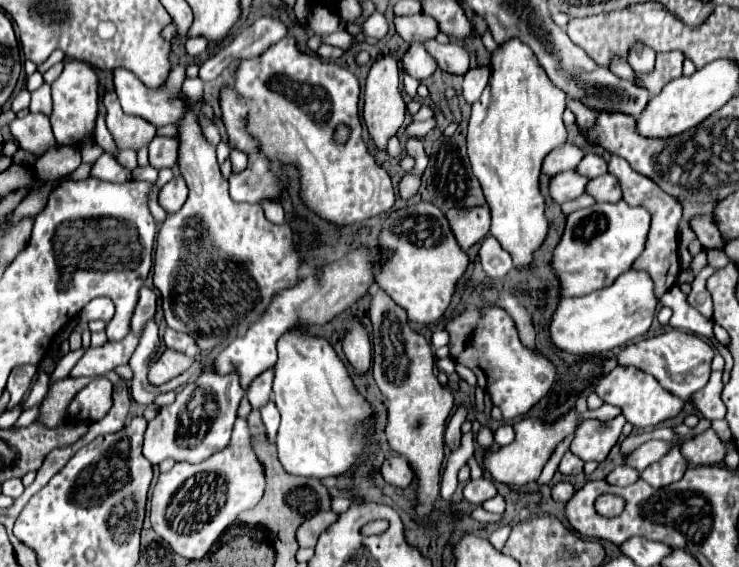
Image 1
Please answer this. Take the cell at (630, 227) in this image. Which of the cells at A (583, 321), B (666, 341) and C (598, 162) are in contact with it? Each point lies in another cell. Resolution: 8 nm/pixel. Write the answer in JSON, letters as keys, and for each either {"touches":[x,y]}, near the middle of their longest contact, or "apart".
{"A":{"touches":[598,289]},"B":"apart","C":"apart"}

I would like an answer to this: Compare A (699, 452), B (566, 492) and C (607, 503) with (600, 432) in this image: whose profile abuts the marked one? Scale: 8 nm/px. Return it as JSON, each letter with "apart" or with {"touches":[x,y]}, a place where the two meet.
{"A":"apart","B":"apart","C":"apart"}

